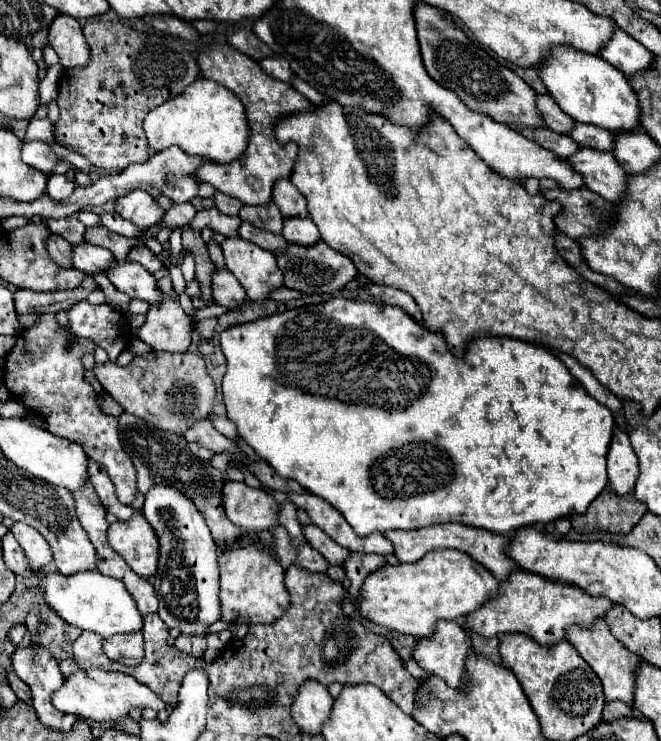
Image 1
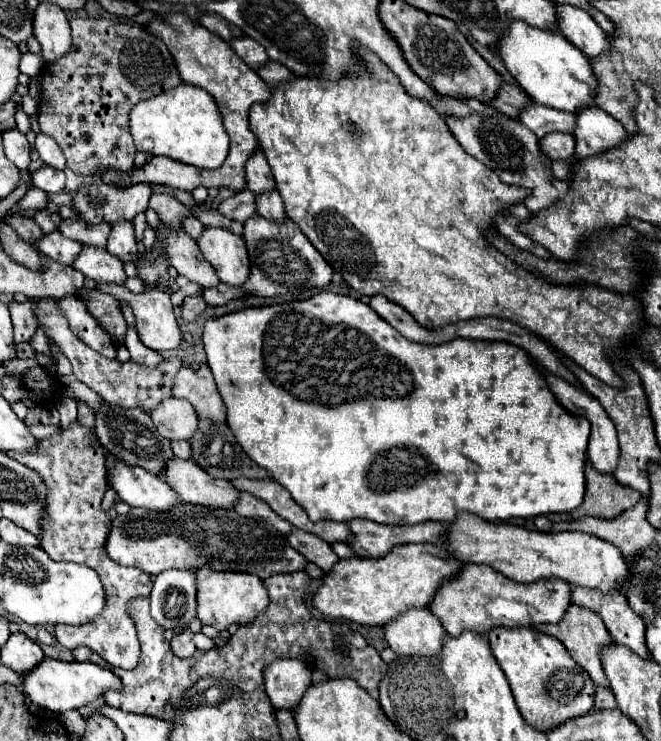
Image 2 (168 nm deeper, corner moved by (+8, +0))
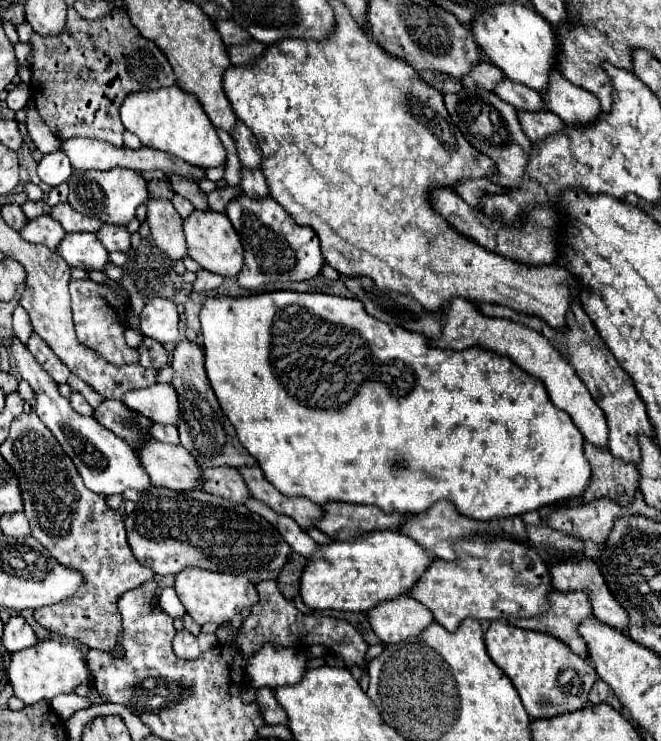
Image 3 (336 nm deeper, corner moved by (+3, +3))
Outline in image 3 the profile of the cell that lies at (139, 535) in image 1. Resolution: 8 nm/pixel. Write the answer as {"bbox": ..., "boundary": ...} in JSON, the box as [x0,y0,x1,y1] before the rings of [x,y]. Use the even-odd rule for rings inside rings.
{"bbox":[125,486,291,584],"boundary":[[[151,486],[151,490],[141,492],[135,512],[125,518],[125,528],[135,558],[139,564],[153,568],[155,574],[179,574],[187,566],[197,566],[223,574],[245,574],[253,584],[257,584],[261,580],[273,580],[291,554],[291,546],[279,538],[279,532],[275,536],[275,528],[259,514],[249,512],[243,504],[235,504],[219,496],[207,496],[203,490],[175,492]]]}

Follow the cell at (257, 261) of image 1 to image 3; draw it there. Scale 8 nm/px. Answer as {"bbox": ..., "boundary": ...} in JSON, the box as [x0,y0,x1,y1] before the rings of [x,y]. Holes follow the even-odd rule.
{"bbox":[183,210,243,276],"boundary":[[[193,210],[191,216],[183,220],[183,234],[185,234],[189,258],[193,258],[201,268],[221,276],[239,274],[239,268],[243,266],[243,246],[225,214],[211,210]]]}

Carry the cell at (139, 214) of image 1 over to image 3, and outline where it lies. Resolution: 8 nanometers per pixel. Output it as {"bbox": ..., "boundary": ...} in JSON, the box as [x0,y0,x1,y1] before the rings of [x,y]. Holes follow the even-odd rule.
{"bbox":[69,168,147,224],"boundary":[[[113,168],[107,172],[87,170],[79,172],[75,170],[69,180],[69,204],[83,216],[99,218],[103,224],[129,224],[135,218],[137,206],[147,202],[147,182],[141,178],[141,174],[127,170],[127,168]]]}

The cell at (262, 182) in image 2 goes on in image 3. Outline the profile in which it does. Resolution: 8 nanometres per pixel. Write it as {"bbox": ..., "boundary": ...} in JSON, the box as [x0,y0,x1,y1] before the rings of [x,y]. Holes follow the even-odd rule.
{"bbox":[231,120,261,168],"boundary":[[[237,120],[231,136],[235,140],[241,164],[245,168],[259,168],[261,166],[261,152],[259,152],[259,146],[257,146],[257,140],[255,140],[253,132],[241,120]]]}

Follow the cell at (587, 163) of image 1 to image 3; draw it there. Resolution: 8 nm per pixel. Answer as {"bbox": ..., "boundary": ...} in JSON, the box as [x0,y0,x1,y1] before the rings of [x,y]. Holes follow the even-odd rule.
{"bbox":[517,110,565,142],"boundary":[[[517,110],[517,118],[519,118],[519,124],[523,128],[523,134],[529,136],[531,142],[543,140],[545,136],[555,134],[557,130],[561,130],[565,126],[563,120],[559,120],[559,116],[555,116],[549,110],[541,110],[541,112]]]}

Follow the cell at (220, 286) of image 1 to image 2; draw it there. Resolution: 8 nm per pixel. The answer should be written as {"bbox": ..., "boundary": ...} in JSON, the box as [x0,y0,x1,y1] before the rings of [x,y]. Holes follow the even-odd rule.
{"bbox":[156,223,220,289],"boundary":[[[162,223],[158,225],[156,235],[166,237],[164,243],[166,243],[166,251],[170,257],[170,265],[176,267],[180,275],[198,283],[202,289],[220,285],[220,279],[214,273],[214,267],[210,267],[210,263],[204,259],[196,241],[190,239],[190,235],[186,235],[184,231],[170,231]]]}

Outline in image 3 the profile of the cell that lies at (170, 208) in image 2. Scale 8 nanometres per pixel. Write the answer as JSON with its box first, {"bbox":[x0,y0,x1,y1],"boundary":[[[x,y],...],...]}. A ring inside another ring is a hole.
{"bbox":[147,180,173,200],"boundary":[[[149,180],[147,190],[149,190],[149,198],[167,198],[167,200],[171,200],[171,196],[173,196],[173,190],[171,190],[169,182],[165,182],[165,180]]]}

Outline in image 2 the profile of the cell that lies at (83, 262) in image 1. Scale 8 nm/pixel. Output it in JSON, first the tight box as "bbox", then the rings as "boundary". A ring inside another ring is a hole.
{"bbox":[38,231,84,265],"boundary":[[[58,231],[50,233],[50,235],[44,235],[38,241],[38,251],[44,253],[44,255],[50,255],[54,261],[58,261],[62,265],[74,265],[74,259],[80,255],[82,247],[84,247],[82,243],[66,239]]]}

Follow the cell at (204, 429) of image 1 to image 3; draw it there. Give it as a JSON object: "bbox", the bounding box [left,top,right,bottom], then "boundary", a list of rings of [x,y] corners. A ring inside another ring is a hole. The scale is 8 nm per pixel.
{"bbox":[121,384,179,424],"boundary":[[[171,384],[133,388],[127,394],[123,394],[121,402],[157,424],[175,424],[175,420],[179,418],[177,392],[171,388]]]}

